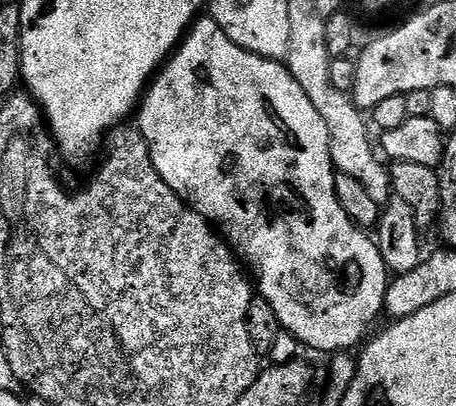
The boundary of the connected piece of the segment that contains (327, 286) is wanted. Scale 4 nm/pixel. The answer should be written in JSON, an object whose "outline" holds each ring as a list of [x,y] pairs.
{"outline":[[[214,18],[203,19],[196,19],[179,47],[171,53],[169,59],[152,79],[137,112],[137,117],[139,116],[137,127],[151,145],[151,157],[157,170],[165,178],[165,182],[175,192],[185,193],[191,207],[207,220],[218,225],[225,233],[226,239],[237,249],[238,255],[248,265],[251,263],[255,267],[255,272],[259,275],[258,291],[272,304],[278,323],[286,331],[294,332],[295,337],[304,345],[308,344],[319,352],[334,354],[340,350],[355,350],[355,347],[362,342],[363,335],[370,330],[371,323],[378,318],[379,311],[381,313],[384,311],[389,269],[383,261],[378,243],[372,237],[370,240],[367,237],[370,235],[349,218],[349,214],[337,198],[335,193],[337,169],[331,158],[331,135],[328,123],[315,108],[315,103],[312,102],[305,89],[280,61],[259,56],[256,52],[242,48],[240,44],[234,44],[218,21]]]}

